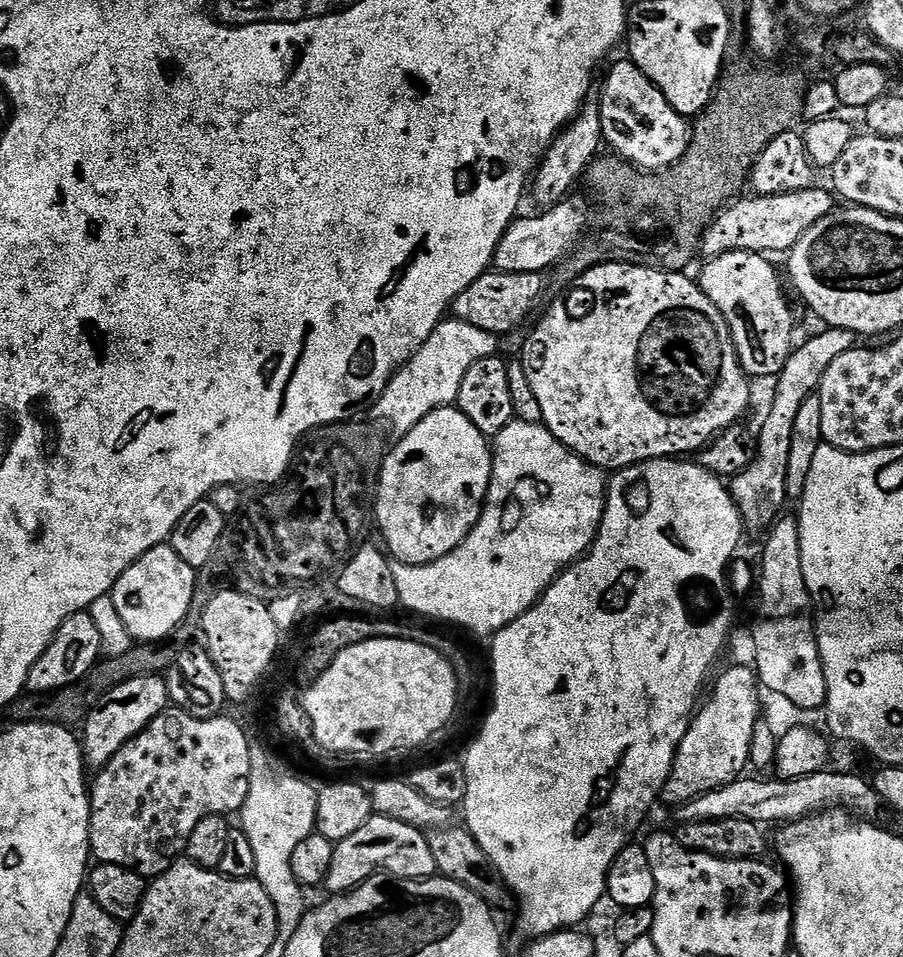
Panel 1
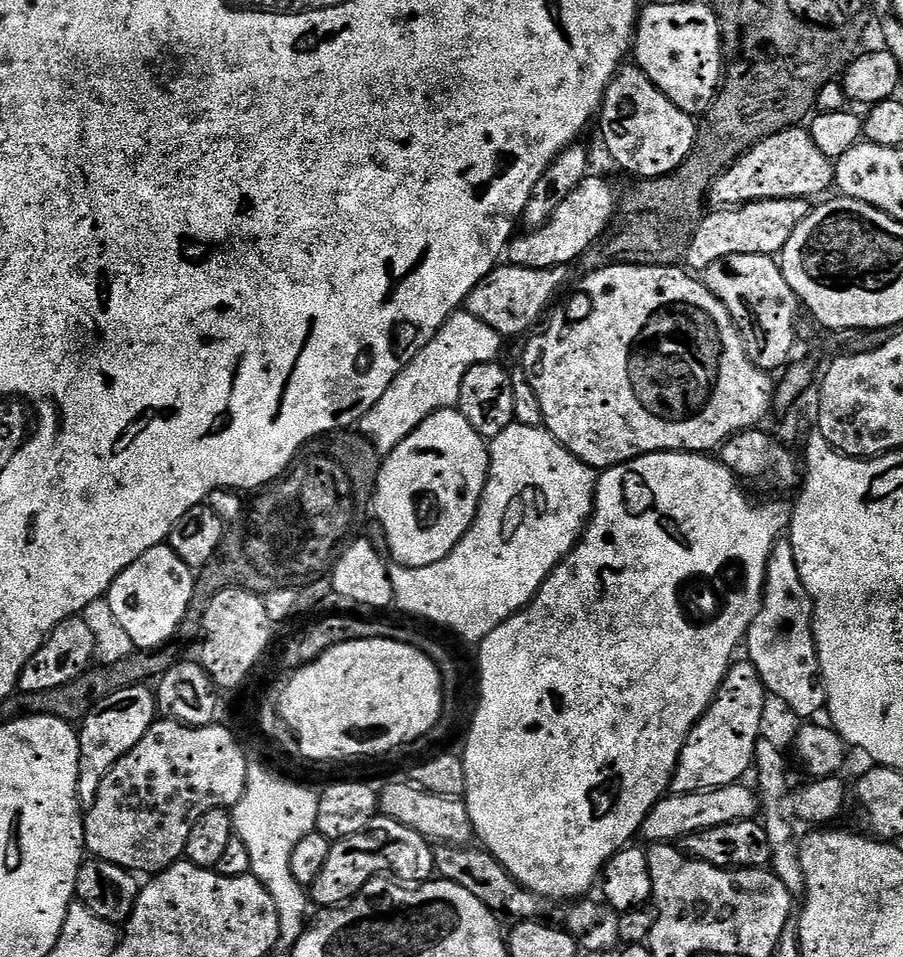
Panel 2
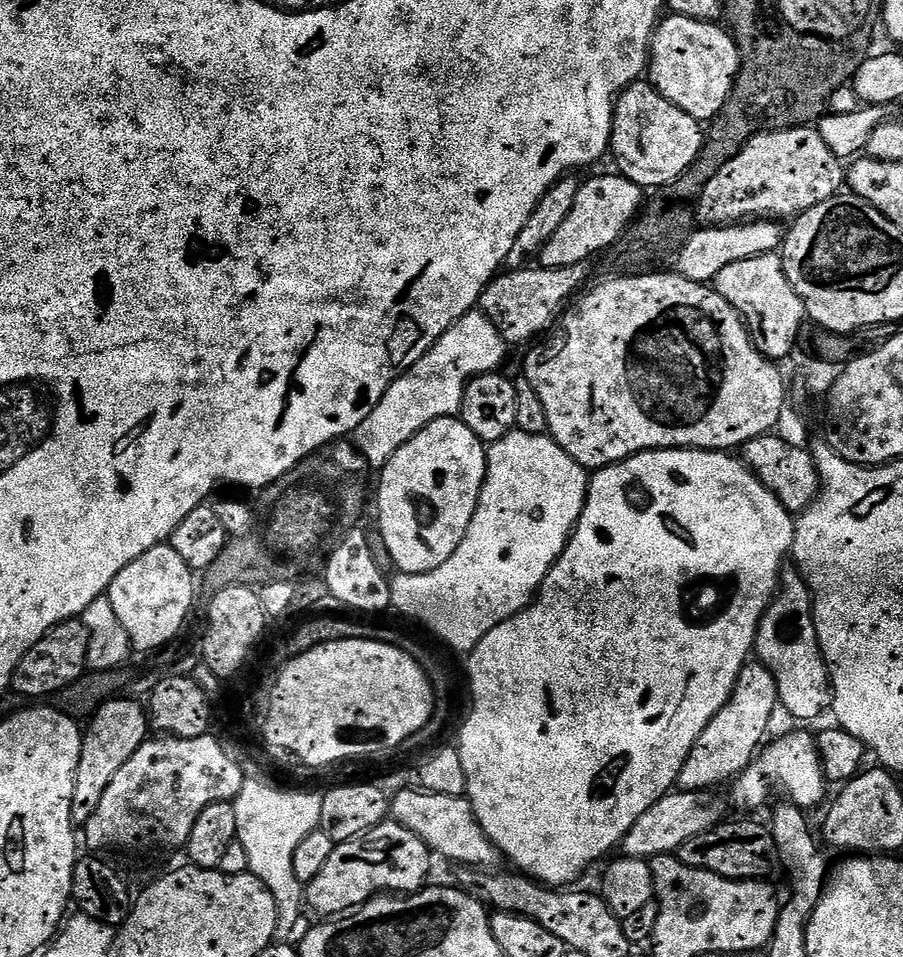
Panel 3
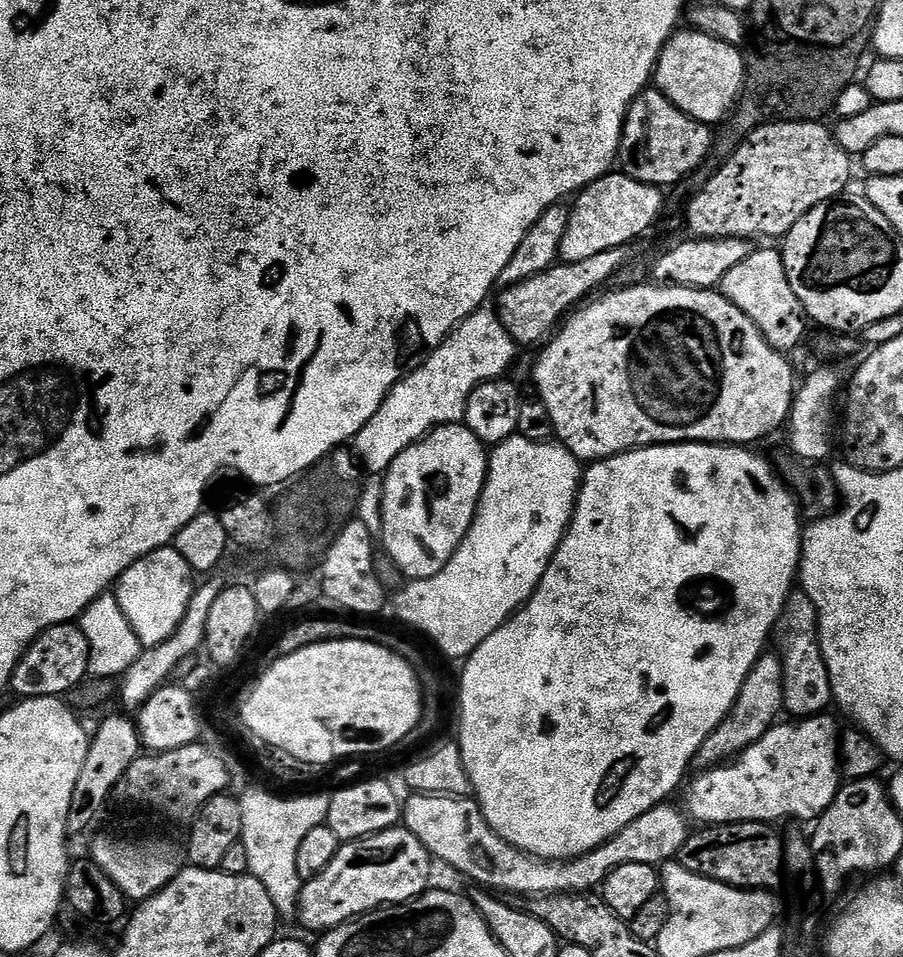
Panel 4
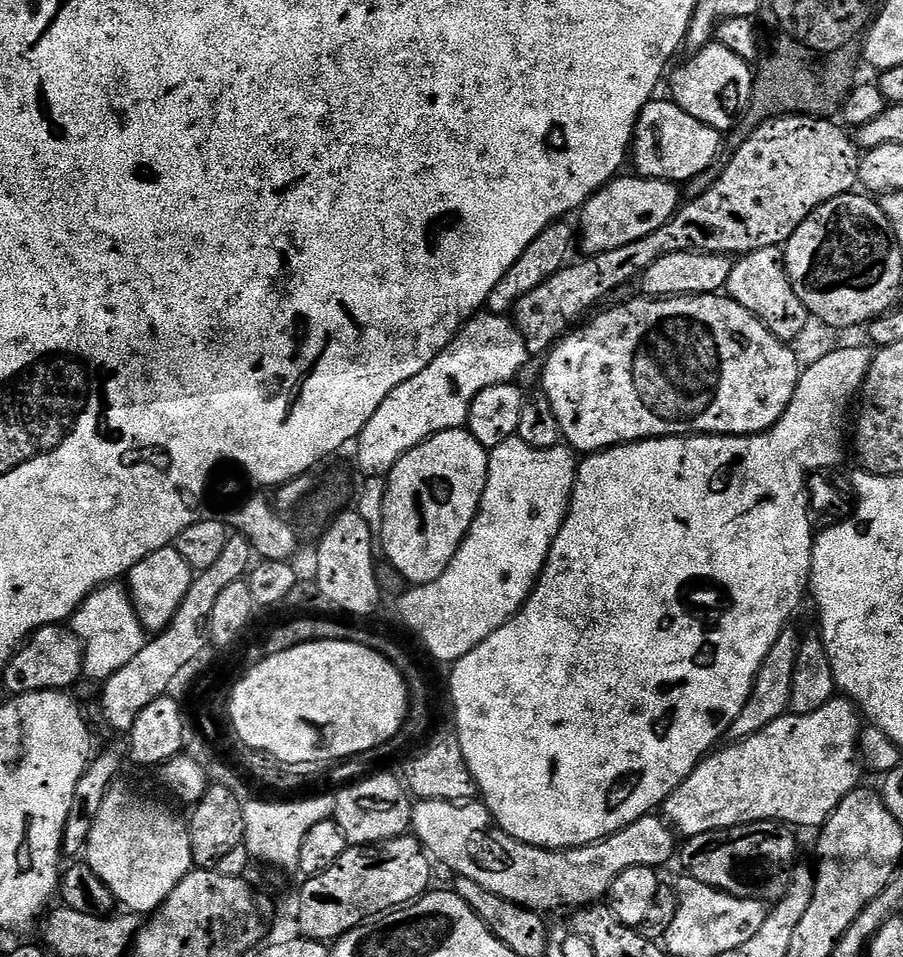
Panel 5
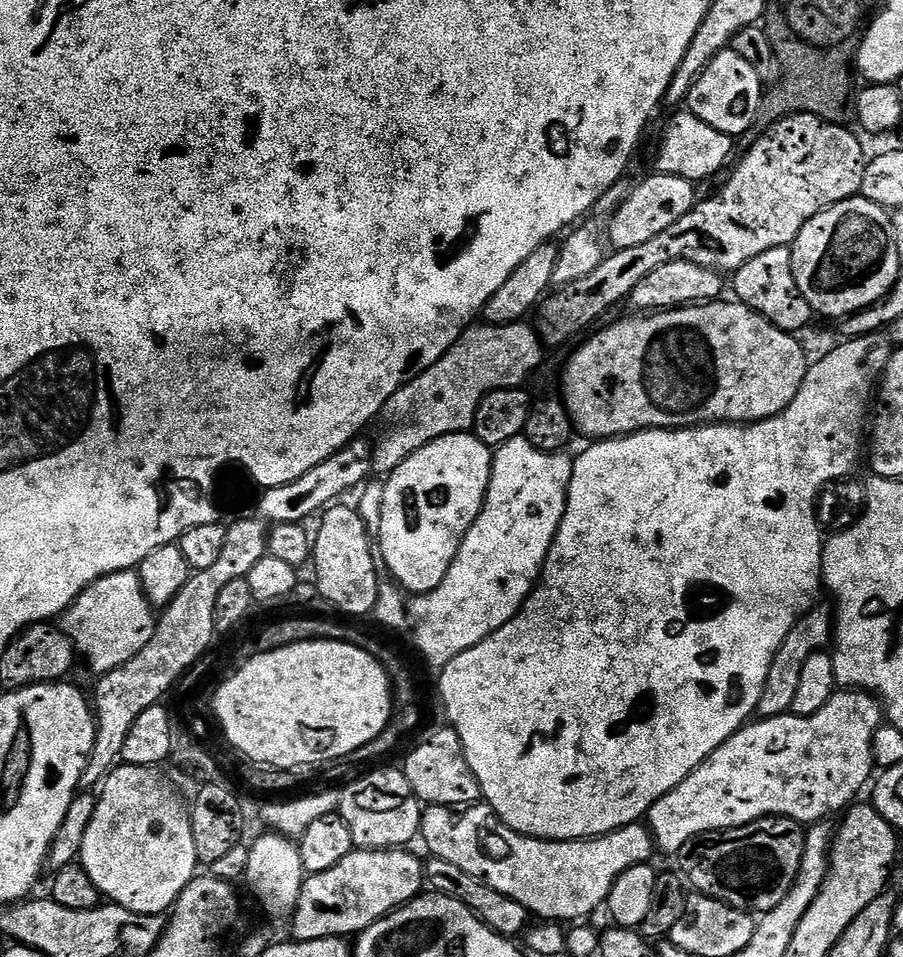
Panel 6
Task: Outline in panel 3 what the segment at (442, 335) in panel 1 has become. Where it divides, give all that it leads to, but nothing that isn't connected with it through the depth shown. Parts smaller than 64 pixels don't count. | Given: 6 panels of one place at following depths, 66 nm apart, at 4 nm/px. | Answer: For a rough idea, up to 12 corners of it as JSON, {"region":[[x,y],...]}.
{"region":[[467,312],[403,369],[352,433],[372,470],[456,416],[497,371],[502,334]]}

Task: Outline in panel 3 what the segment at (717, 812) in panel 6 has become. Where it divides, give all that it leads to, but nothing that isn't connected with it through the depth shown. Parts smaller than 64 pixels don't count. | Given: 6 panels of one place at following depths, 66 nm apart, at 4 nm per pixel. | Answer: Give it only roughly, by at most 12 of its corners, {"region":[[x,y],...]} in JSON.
{"region":[[788,732],[765,743],[731,781],[740,808],[775,792],[805,810],[823,805],[817,737]]}

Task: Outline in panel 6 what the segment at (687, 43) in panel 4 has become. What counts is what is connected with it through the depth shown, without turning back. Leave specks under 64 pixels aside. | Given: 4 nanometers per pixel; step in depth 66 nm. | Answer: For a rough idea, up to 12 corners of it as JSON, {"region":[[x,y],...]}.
{"region":[[736,52],[692,84],[687,111],[739,138],[760,116],[762,85]]}

